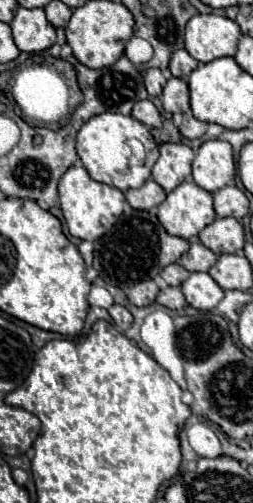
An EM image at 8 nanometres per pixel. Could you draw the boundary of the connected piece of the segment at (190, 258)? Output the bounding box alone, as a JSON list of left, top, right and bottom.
[179,242,217,272]

